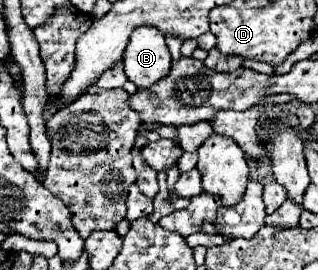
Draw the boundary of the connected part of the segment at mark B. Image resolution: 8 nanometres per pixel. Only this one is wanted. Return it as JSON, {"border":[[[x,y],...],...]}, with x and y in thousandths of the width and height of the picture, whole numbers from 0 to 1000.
{"border":[[[434,100],[415,115],[390,189],[390,263],[428,322],[478,322],[528,278],[535,248],[535,189],[503,115],[478,100]]]}

